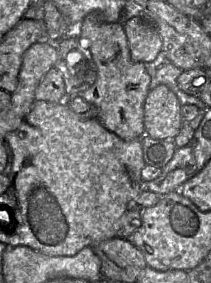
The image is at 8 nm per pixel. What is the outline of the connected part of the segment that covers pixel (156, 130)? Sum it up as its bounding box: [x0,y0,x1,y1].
[144,85,184,140]

